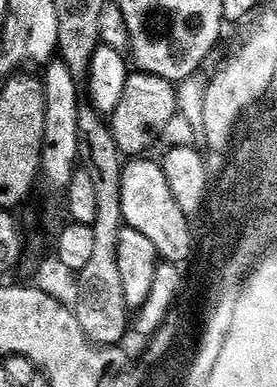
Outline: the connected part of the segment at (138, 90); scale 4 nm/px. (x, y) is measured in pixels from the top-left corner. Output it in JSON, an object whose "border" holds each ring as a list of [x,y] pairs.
{"border":[[[141,72],[129,73],[122,98],[110,115],[110,127],[117,148],[124,156],[144,156],[148,149],[157,145],[163,128],[177,111],[177,87],[158,75]]]}

